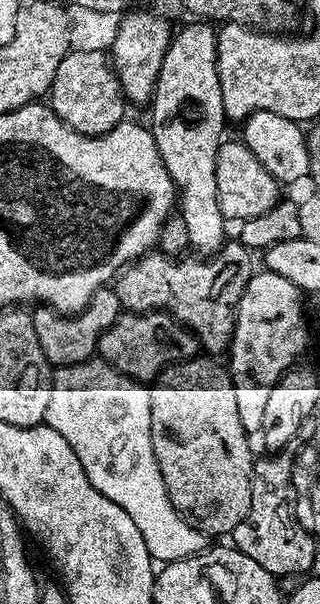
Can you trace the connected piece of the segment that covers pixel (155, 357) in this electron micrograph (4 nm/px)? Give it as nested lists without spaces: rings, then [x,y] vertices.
[[[141,311],[120,314],[118,321],[102,333],[96,349],[99,358],[121,375],[127,375],[133,381],[152,381],[165,367],[193,358],[198,343],[192,332],[177,323],[167,311]]]

